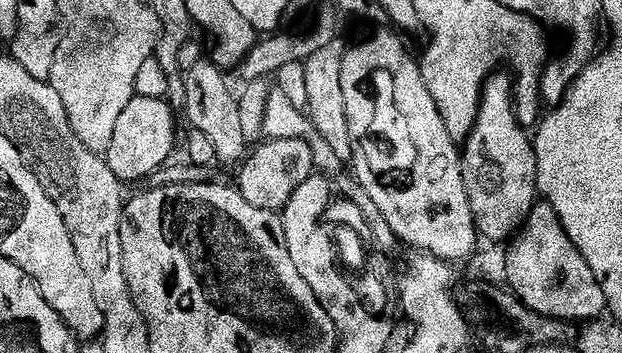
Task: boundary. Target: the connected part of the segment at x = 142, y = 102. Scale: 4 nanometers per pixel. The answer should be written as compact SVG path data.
M134 95L133 100L127 102L127 110L123 110L123 114L119 114L119 122L115 122L111 146L103 154L115 178L123 182L144 181L170 163L169 155L177 144L177 120L173 115L175 109L167 99Z

